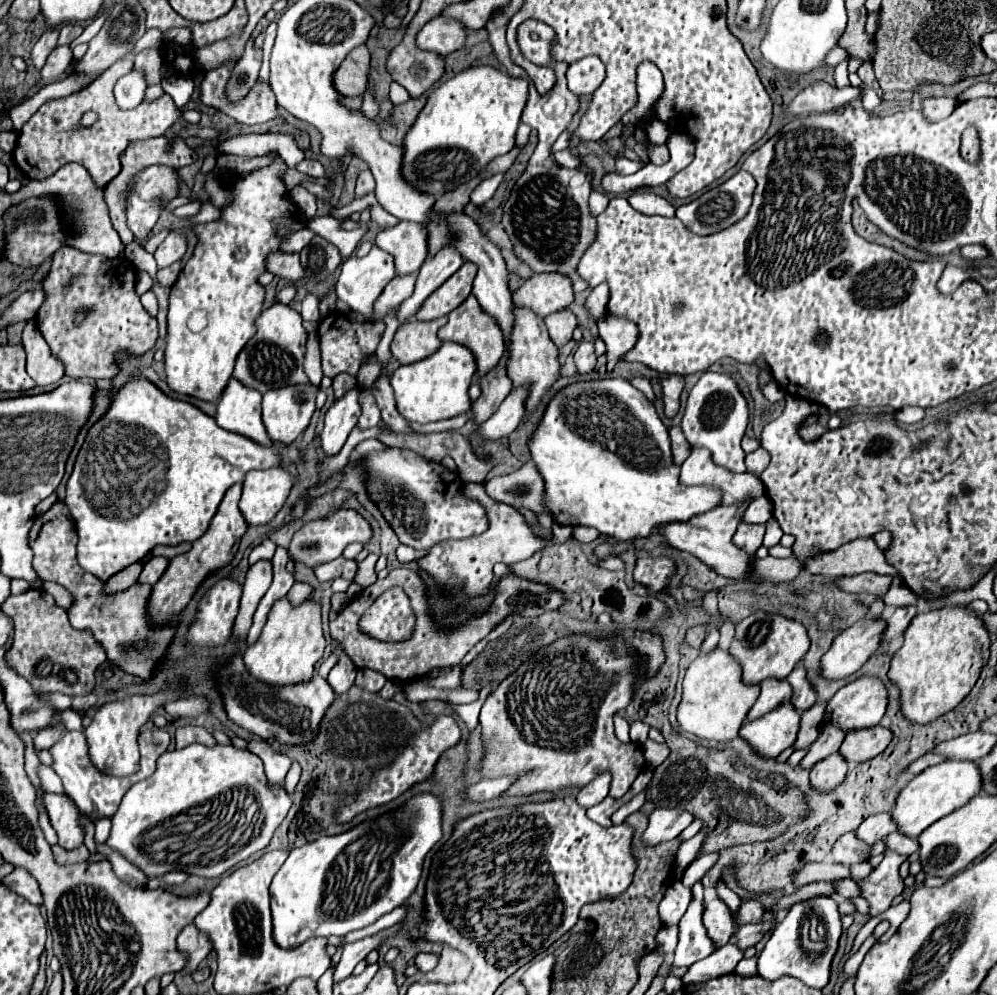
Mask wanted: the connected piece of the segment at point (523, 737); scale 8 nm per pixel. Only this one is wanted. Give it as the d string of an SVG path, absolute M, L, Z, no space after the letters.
M620 633L618 637L614 639L606 639L606 641L596 641L596 639L588 639L588 637L576 637L576 635L570 635L566 639L558 639L554 641L550 647L544 647L540 649L534 657L530 657L530 661L526 661L524 665L520 665L520 669L516 673L512 673L510 677L506 677L496 689L494 693L488 695L486 703L482 705L482 713L480 713L480 727L482 727L482 741L484 741L484 759L482 759L482 779L496 779L496 777L514 777L514 783L504 791L504 795L530 795L530 793L538 793L538 791L550 791L550 793L558 793L562 789L568 789L568 787L576 787L576 789L582 789L584 785L588 785L590 781L594 781L594 777L598 777L598 773L604 773L608 771L612 775L612 781L610 781L610 797L622 797L632 781L638 777L638 773L644 769L644 757L642 757L642 749L640 745L634 745L634 743L620 743L616 739L614 733L614 723L612 717L614 713L618 713L620 709L624 709L630 699L632 699L632 677L634 677L634 659L630 657L632 651L638 651L638 653L646 653L648 655L648 665L646 669L650 673L656 673L658 671L658 665L664 663L664 653L662 653L662 641L658 639L658 635L650 635L650 633Z

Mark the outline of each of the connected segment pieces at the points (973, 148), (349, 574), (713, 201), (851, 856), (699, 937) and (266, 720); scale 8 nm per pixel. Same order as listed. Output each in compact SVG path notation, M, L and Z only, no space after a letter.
M974 127L966 129L964 135L962 135L962 155L968 159L968 161L976 161L978 159L978 153L980 153L980 147L978 147L978 133Z
M338 557L338 559L334 559L334 561L326 563L326 565L318 565L314 571L316 571L318 581L332 581L336 577L354 581L356 571L358 571L358 563L356 561L348 561L344 557Z
M738 171L734 177L730 177L728 181L724 181L722 185L706 191L704 195L700 195L698 199L694 199L688 205L682 205L676 209L676 217L686 225L686 229L690 229L696 235L712 235L718 233L734 223L738 223L740 219L746 217L750 205L752 205L752 193L756 189L756 181L748 171Z
M844 833L832 847L832 857L836 863L854 865L864 861L868 855L868 845L856 839L854 833Z
M702 881L692 885L692 901L688 905L688 911L684 913L680 921L680 935L678 935L678 947L676 947L676 957L674 965L692 965L694 961L708 957L714 953L716 945L710 941L704 923L702 923L702 909L704 909L704 893L702 893Z
M240 655L232 657L228 665L218 671L218 685L224 695L228 717L248 729L250 733L260 735L262 739L274 739L280 745L306 745L318 735L322 715L334 703L336 693L326 679L314 675L314 681L288 685L288 687L270 687L246 673L244 661Z

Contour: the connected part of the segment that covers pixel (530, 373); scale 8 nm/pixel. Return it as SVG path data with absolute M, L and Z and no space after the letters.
M514 307L514 315L516 315L516 323L510 335L510 359L508 359L508 377L512 379L512 389L518 387L528 387L528 397L526 397L526 417L528 419L540 405L544 393L560 379L560 361L558 361L558 349L556 345L550 341L544 319L534 315L528 309L518 309Z

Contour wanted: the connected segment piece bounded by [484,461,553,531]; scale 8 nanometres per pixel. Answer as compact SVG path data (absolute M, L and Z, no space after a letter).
M528 461L522 469L504 475L504 477L494 477L484 483L486 493L494 497L496 501L502 501L512 507L528 507L538 515L538 521L544 531L550 531L552 519L542 511L542 491L544 491L544 481L540 473L536 471L534 463Z

